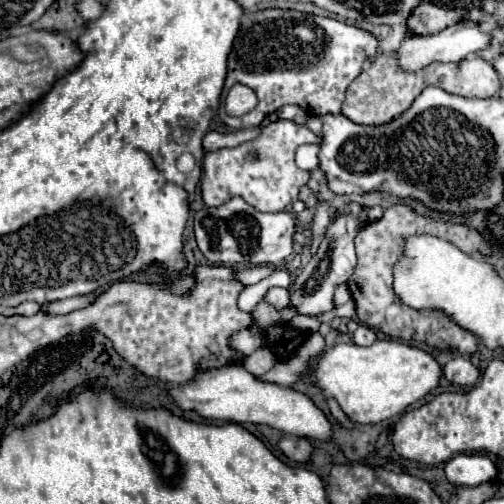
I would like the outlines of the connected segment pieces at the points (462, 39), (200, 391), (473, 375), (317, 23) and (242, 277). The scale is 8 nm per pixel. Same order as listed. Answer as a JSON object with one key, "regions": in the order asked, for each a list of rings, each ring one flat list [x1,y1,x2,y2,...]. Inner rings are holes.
{"regions":[[[460,21,434,35,406,35,404,41,400,43,400,47,396,49,396,59,398,59,400,71,416,73,434,61,440,61,440,63,462,61,464,57,468,57,480,49,486,49,486,47,488,47,488,35,482,33,478,29,478,25,474,21]],[[226,365,212,371,202,371,182,389,170,393,180,409,194,409,206,419,228,419,234,423,256,423,280,429,296,437,308,437,318,441,330,441,334,435,332,423,326,413,306,395,292,387,262,381,254,377,244,365]],[[454,355,444,365,444,377,448,381,452,381,452,383,472,387,480,377,480,369,470,361,468,355]],[[264,9,256,13,246,13,240,21,240,31,228,55,228,75,224,81,222,95,220,95,222,99,220,119,232,129,250,129,250,127,258,127,266,113,276,111,286,103,298,105,306,109,308,113,316,111,316,115,326,115,326,113,336,115,340,113,348,85,360,75,364,61,378,53,378,45,380,45,378,37,372,35,370,31,364,31,360,27,354,27,354,25,348,25,344,21,330,19,330,17,316,17,316,15,308,15,300,11,286,11,286,9],[234,83,246,83,258,95,256,109,252,109,250,113,242,117,232,117,224,111,226,93]],[[256,266,249,269,240,269,236,273,238,280,244,284,244,286,253,285,266,278,274,272,274,268]]]}

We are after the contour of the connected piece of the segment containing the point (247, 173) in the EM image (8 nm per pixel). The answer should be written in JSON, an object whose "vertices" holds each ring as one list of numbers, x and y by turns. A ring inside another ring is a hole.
{"vertices":[[278,119,262,127,260,135,252,141,240,143,238,147,226,147,218,151,206,151,204,173,202,173,202,201,206,207,218,207,230,197,242,197,258,211,284,211,292,201,298,199,300,189,312,177,310,171,298,169,294,153,298,145,314,143,316,135,300,123]]}

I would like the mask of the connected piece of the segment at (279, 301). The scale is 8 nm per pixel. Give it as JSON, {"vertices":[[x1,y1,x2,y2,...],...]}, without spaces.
{"vertices":[[272,287,266,297,264,297,266,303,270,303,276,311,282,311,288,303,290,303,290,291,288,289,282,289,282,287]]}

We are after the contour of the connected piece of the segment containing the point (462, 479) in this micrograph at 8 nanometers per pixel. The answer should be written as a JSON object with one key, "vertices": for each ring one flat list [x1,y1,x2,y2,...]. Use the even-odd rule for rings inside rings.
{"vertices":[[460,453,446,462,444,472,446,479,454,485,476,487,494,481,498,469,486,455]]}

